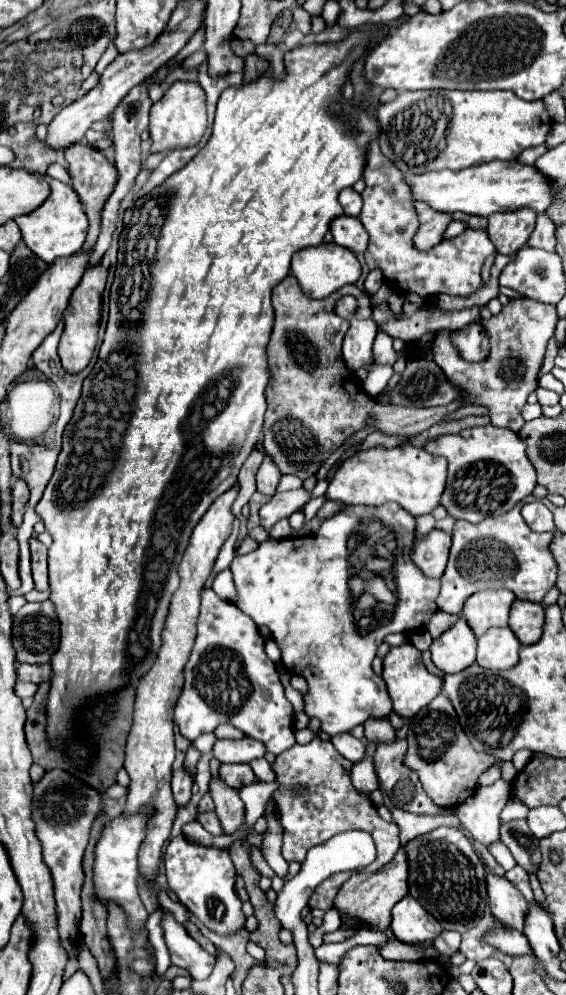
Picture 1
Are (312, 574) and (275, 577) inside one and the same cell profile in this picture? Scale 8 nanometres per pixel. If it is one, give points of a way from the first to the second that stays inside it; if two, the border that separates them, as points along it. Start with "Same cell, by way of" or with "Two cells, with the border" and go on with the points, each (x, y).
Same cell, by way of (293, 576)

